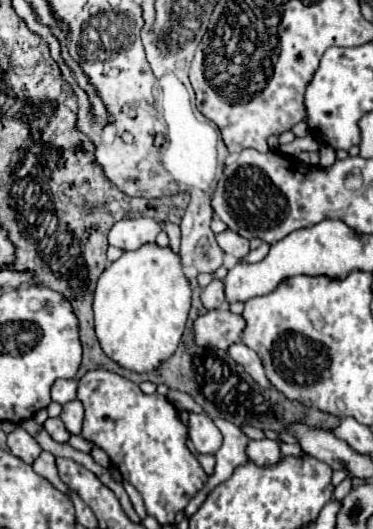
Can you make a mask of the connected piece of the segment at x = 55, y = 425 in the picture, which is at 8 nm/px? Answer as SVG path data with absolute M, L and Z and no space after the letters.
M57 417L57 419L47 419L45 421L45 425L43 425L43 429L51 435L51 439L53 441L57 441L57 443L67 443L69 441L69 431L65 429L65 425L63 425L63 421Z

